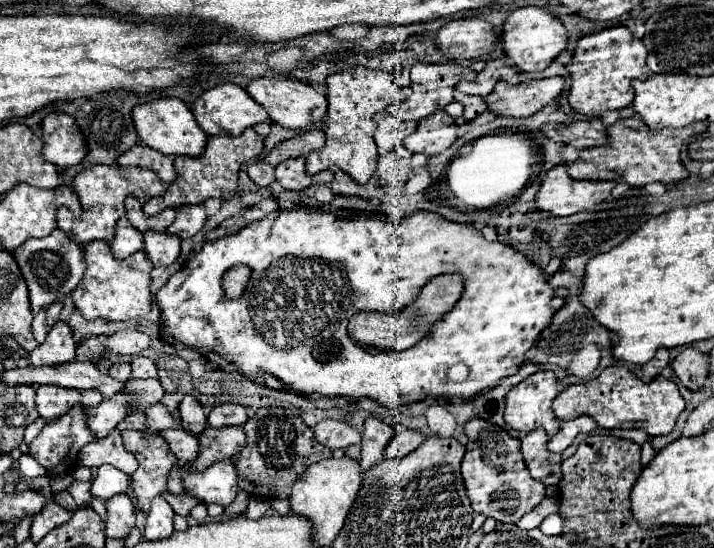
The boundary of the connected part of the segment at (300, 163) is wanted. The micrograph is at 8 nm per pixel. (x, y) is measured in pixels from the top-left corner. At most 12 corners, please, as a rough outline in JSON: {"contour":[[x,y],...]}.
{"contour":[[304,157],[276,167],[276,179],[286,191],[304,191],[330,183],[332,171],[308,175]]}

